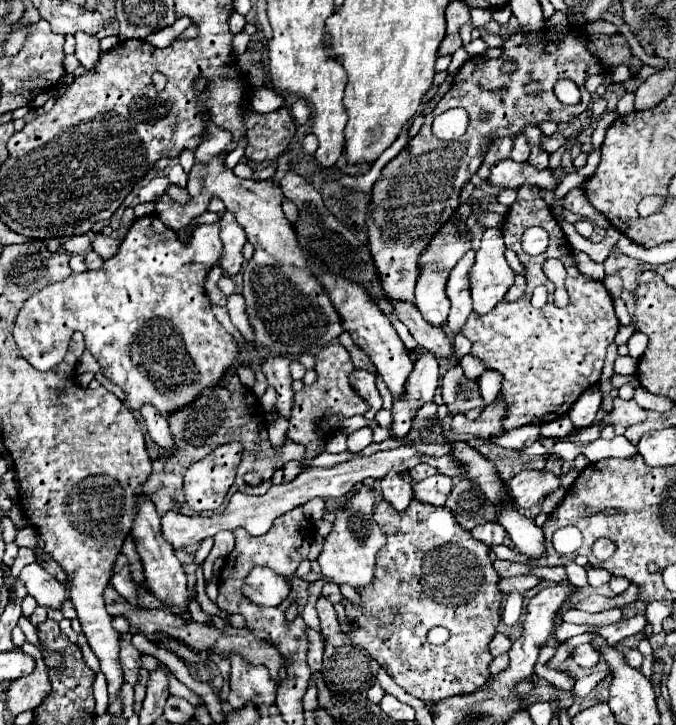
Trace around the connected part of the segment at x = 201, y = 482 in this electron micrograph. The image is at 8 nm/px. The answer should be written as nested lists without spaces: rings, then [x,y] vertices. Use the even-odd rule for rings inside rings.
[[[230,442],[228,446],[216,448],[210,456],[188,468],[184,476],[184,494],[192,510],[216,510],[222,504],[228,488],[234,482],[240,456],[242,446]]]

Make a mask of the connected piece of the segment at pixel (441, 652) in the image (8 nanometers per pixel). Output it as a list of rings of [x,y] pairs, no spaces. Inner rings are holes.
[[[412,498],[408,510],[404,512],[394,510],[392,504],[386,500],[378,502],[374,520],[388,536],[388,542],[376,558],[376,580],[368,588],[360,590],[364,606],[354,608],[348,600],[342,602],[348,618],[354,624],[354,630],[350,634],[352,644],[364,648],[378,664],[384,664],[398,686],[402,686],[410,696],[424,702],[444,700],[460,692],[468,694],[484,686],[488,682],[488,664],[492,660],[488,642],[496,634],[502,608],[502,596],[500,592],[496,592],[496,580],[500,578],[488,558],[490,548],[484,542],[474,540],[468,530],[460,528],[448,508],[424,504],[416,498]],[[432,626],[448,628],[450,640],[442,646],[428,644],[426,634]]]

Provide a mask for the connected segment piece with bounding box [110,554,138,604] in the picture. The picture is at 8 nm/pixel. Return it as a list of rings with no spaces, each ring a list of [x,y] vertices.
[[[124,554],[116,556],[116,564],[112,570],[112,578],[110,584],[120,592],[120,596],[124,596],[126,600],[132,600],[132,604],[136,604],[136,584],[132,584],[130,572],[128,572],[128,560]]]

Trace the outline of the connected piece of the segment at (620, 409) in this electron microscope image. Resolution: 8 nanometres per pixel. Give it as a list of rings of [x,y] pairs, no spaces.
[[[614,398],[614,410],[604,418],[602,424],[614,424],[616,426],[616,434],[624,434],[626,426],[636,424],[636,422],[640,422],[644,418],[646,418],[644,410],[634,400]]]

